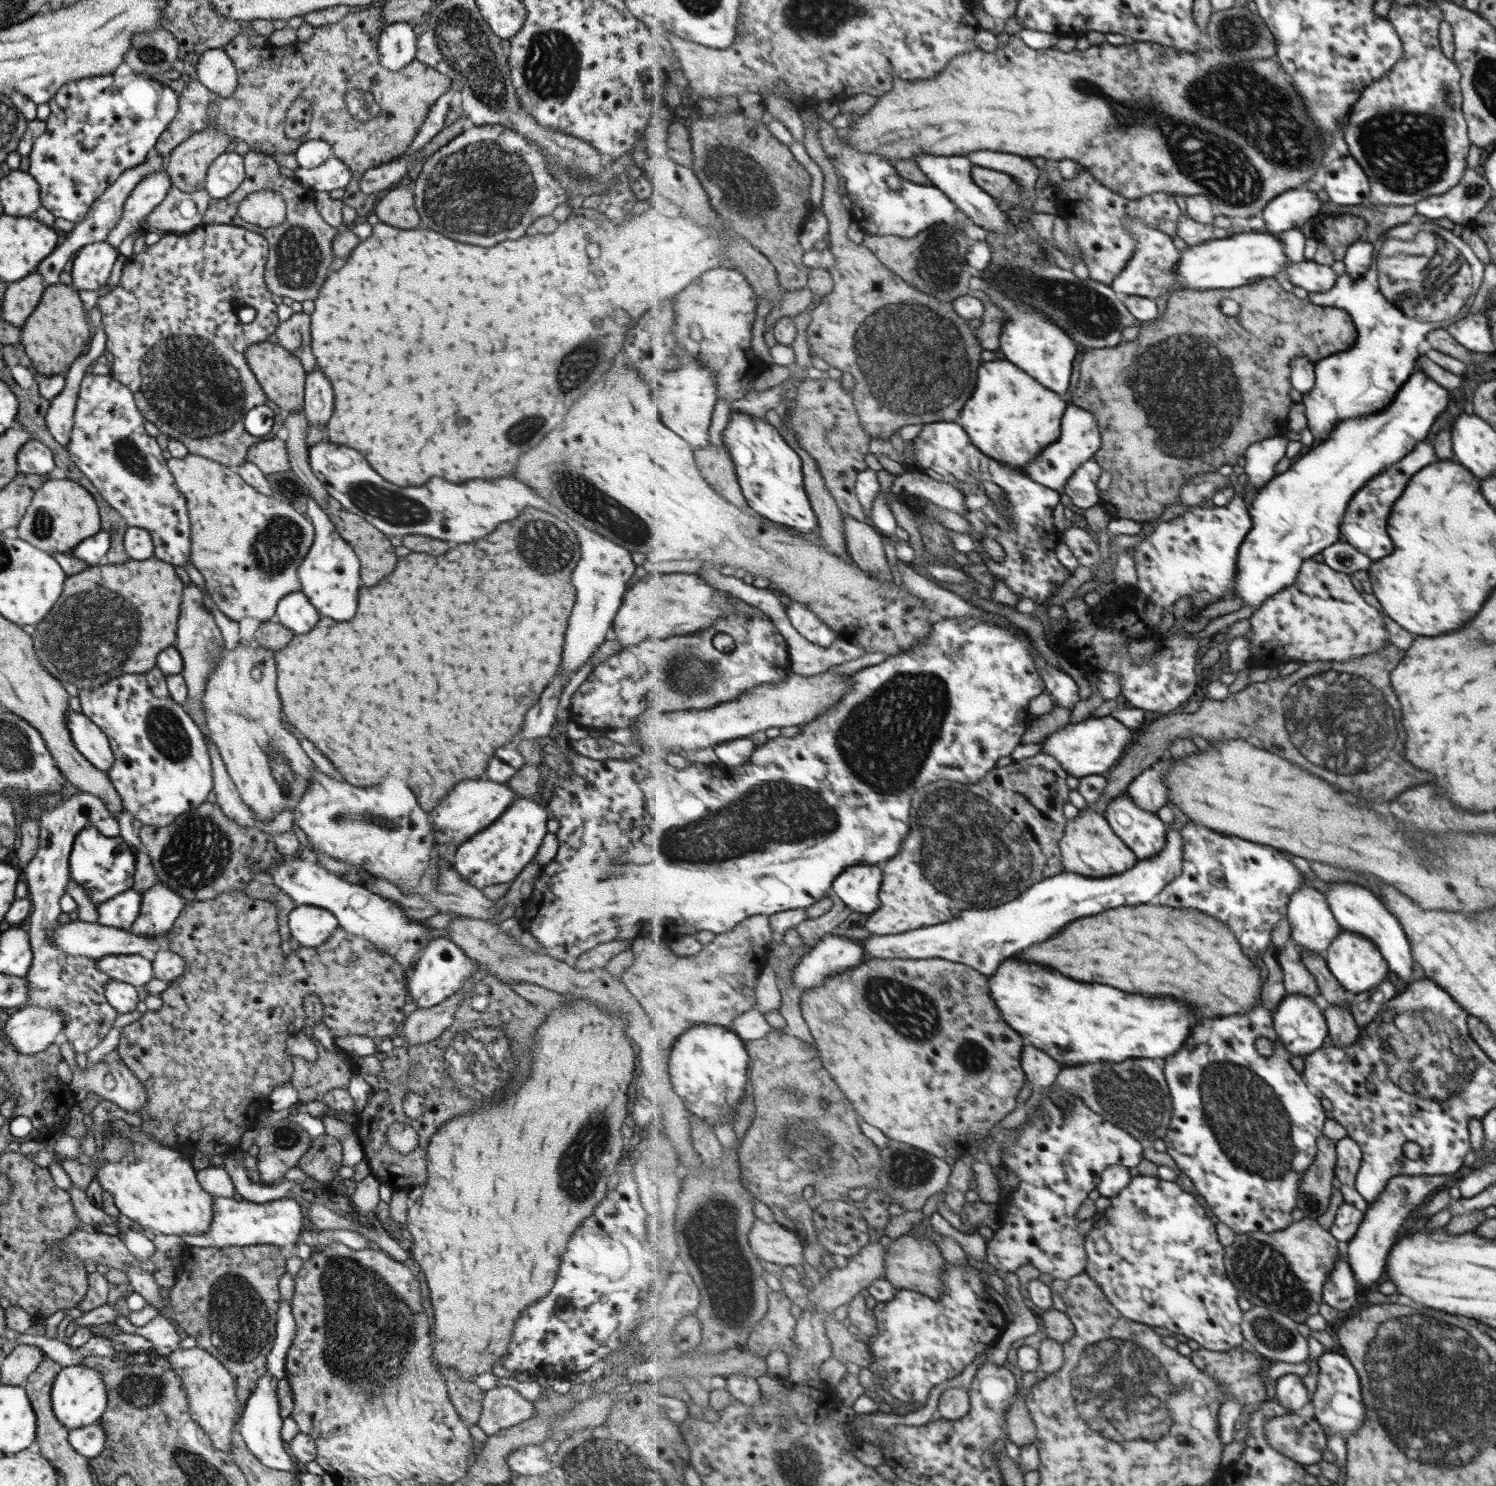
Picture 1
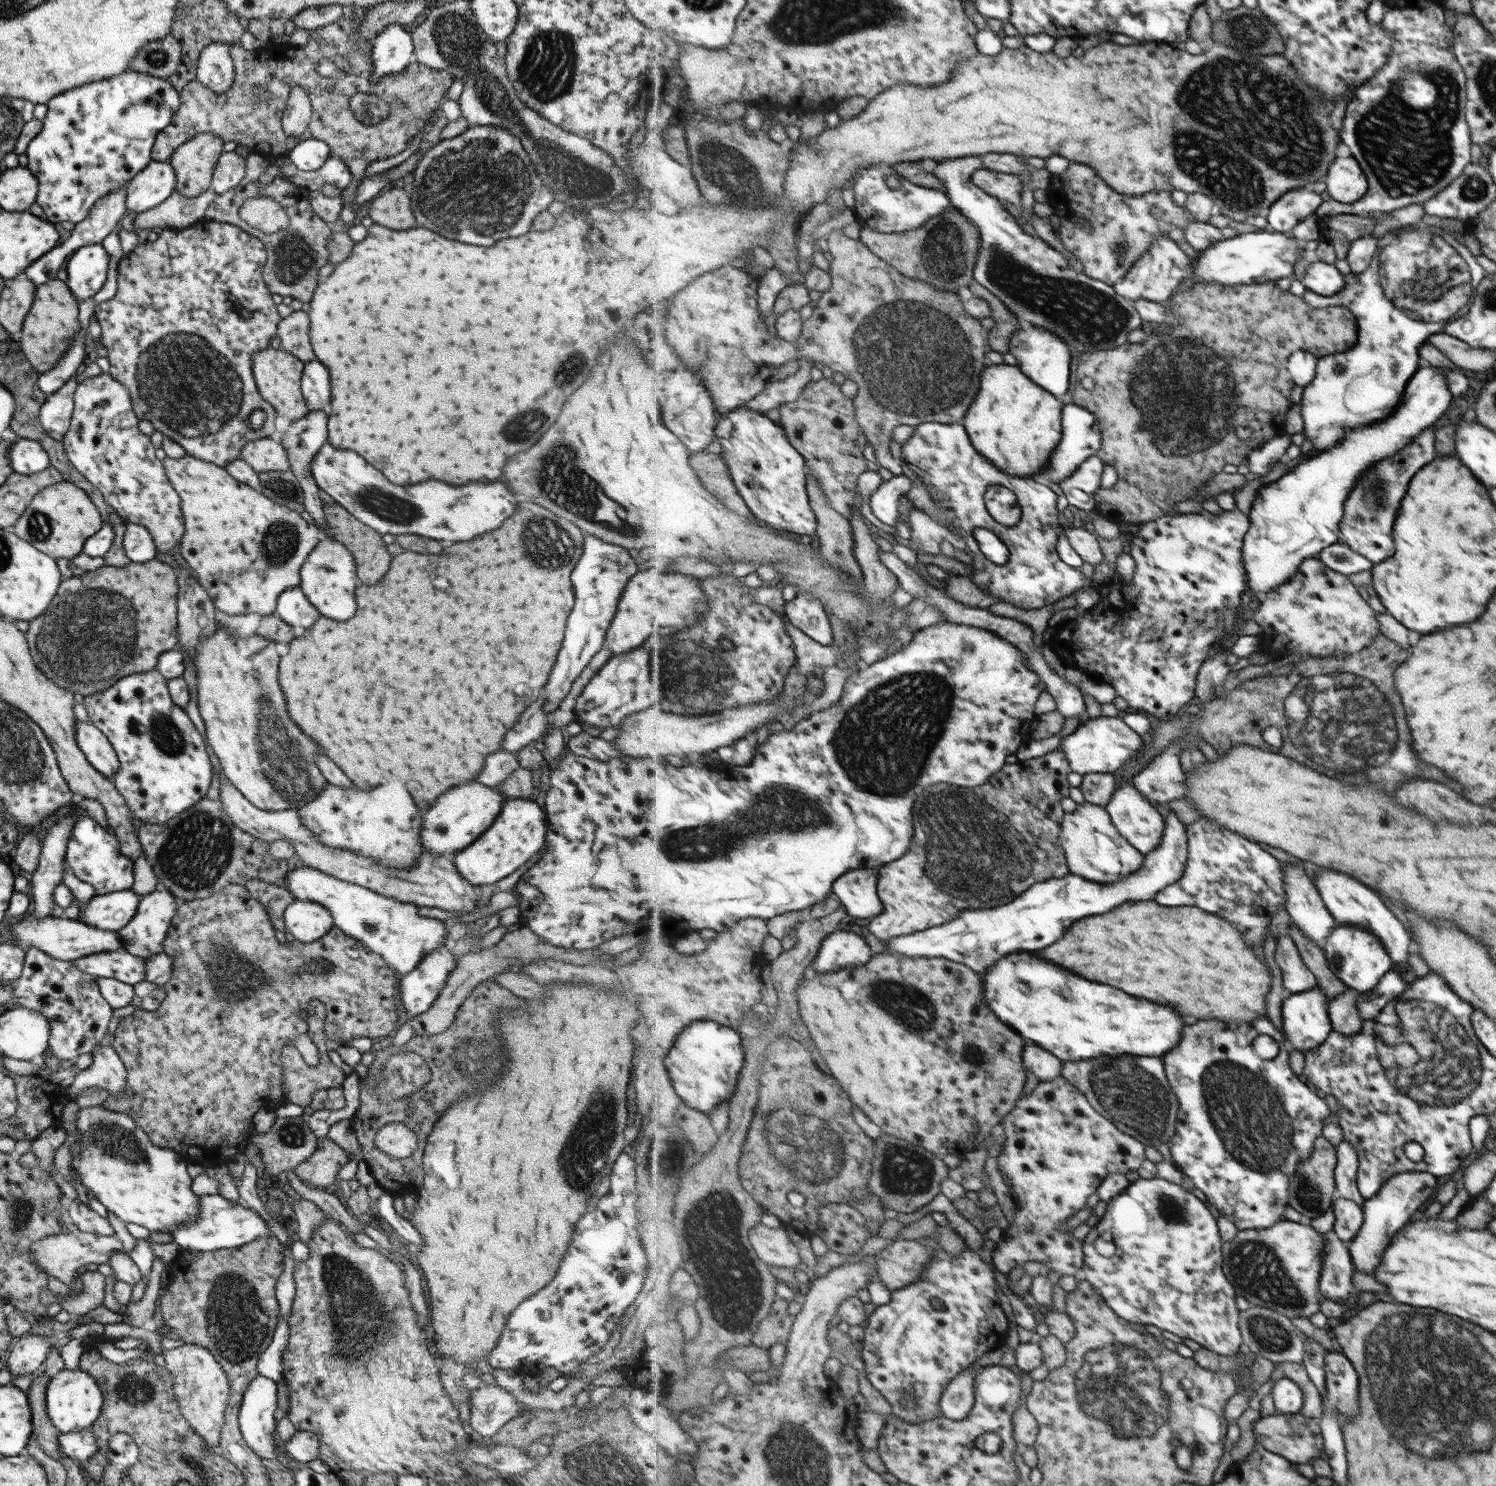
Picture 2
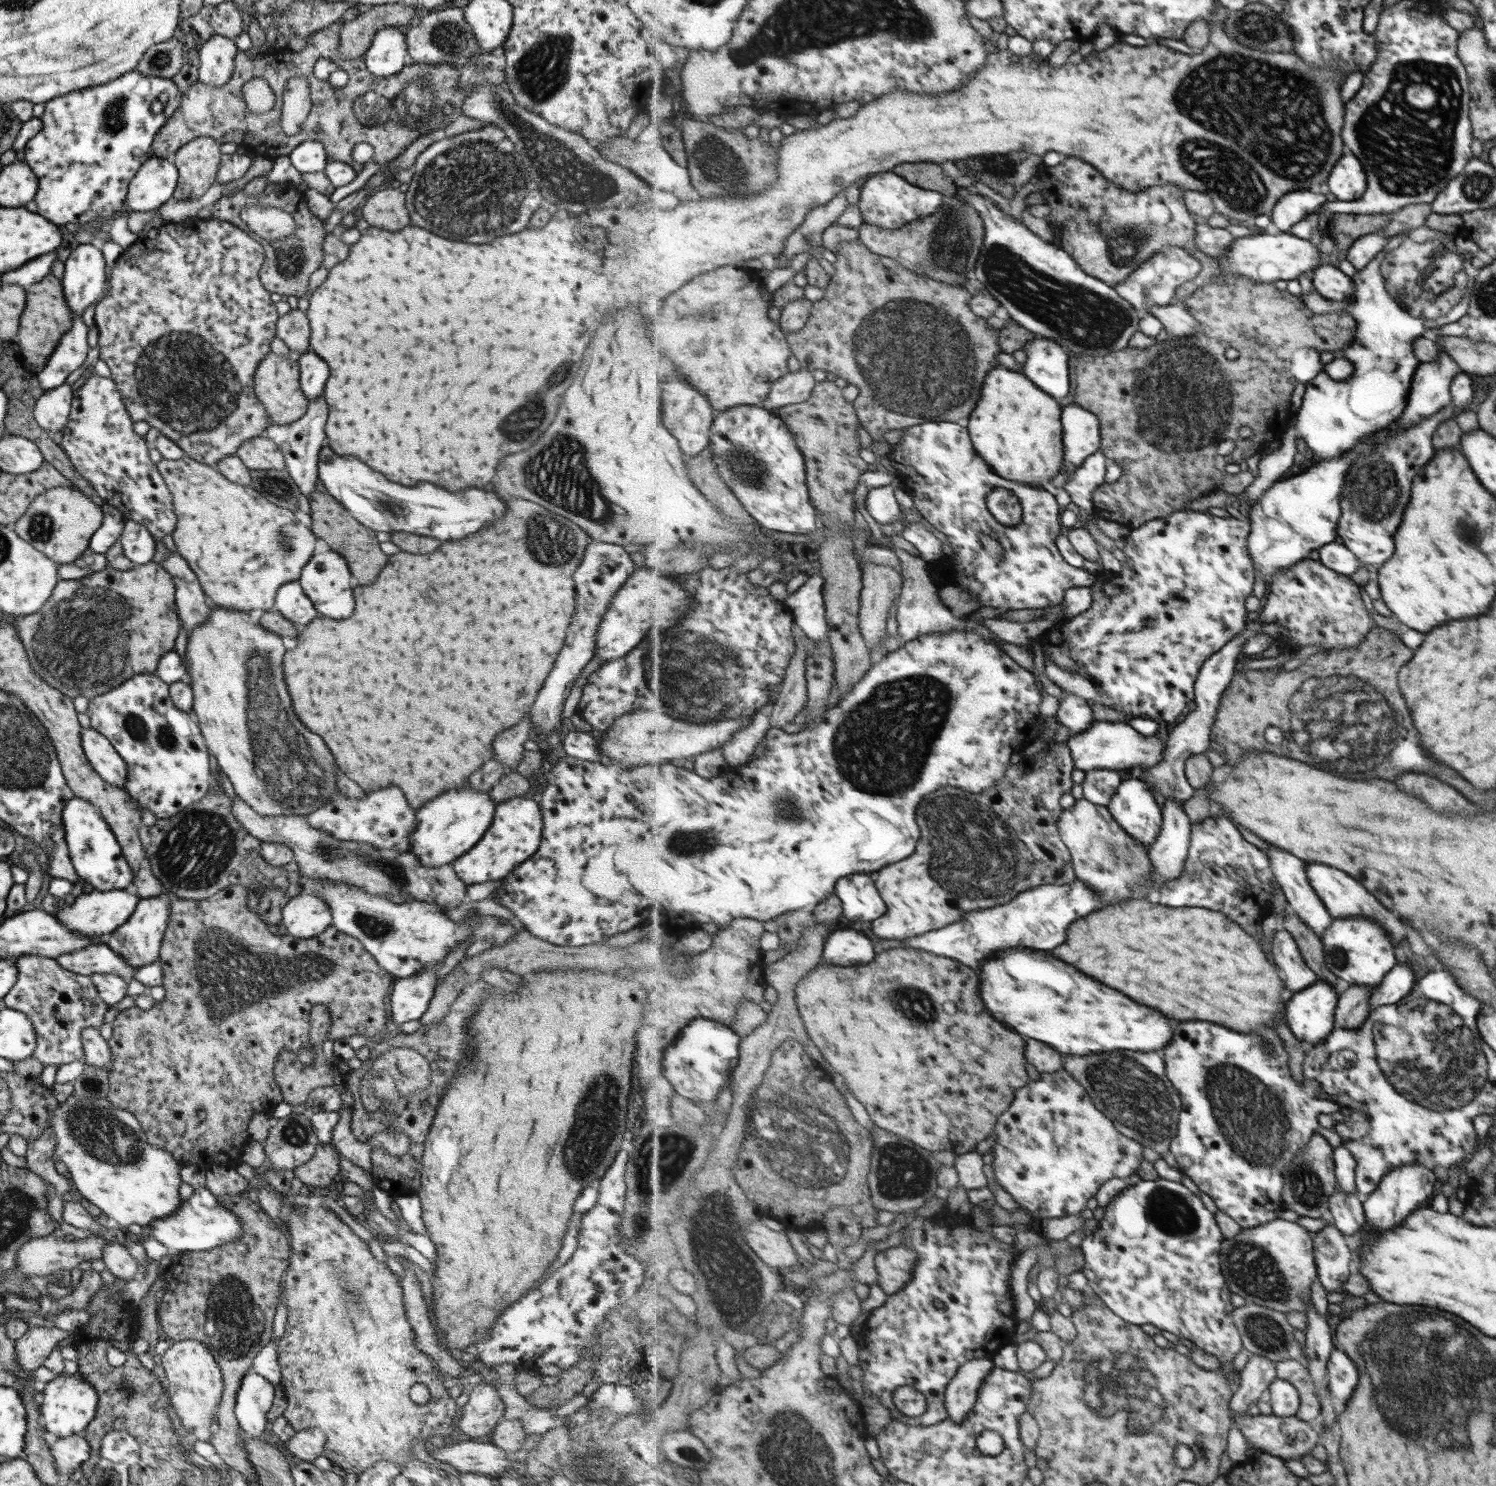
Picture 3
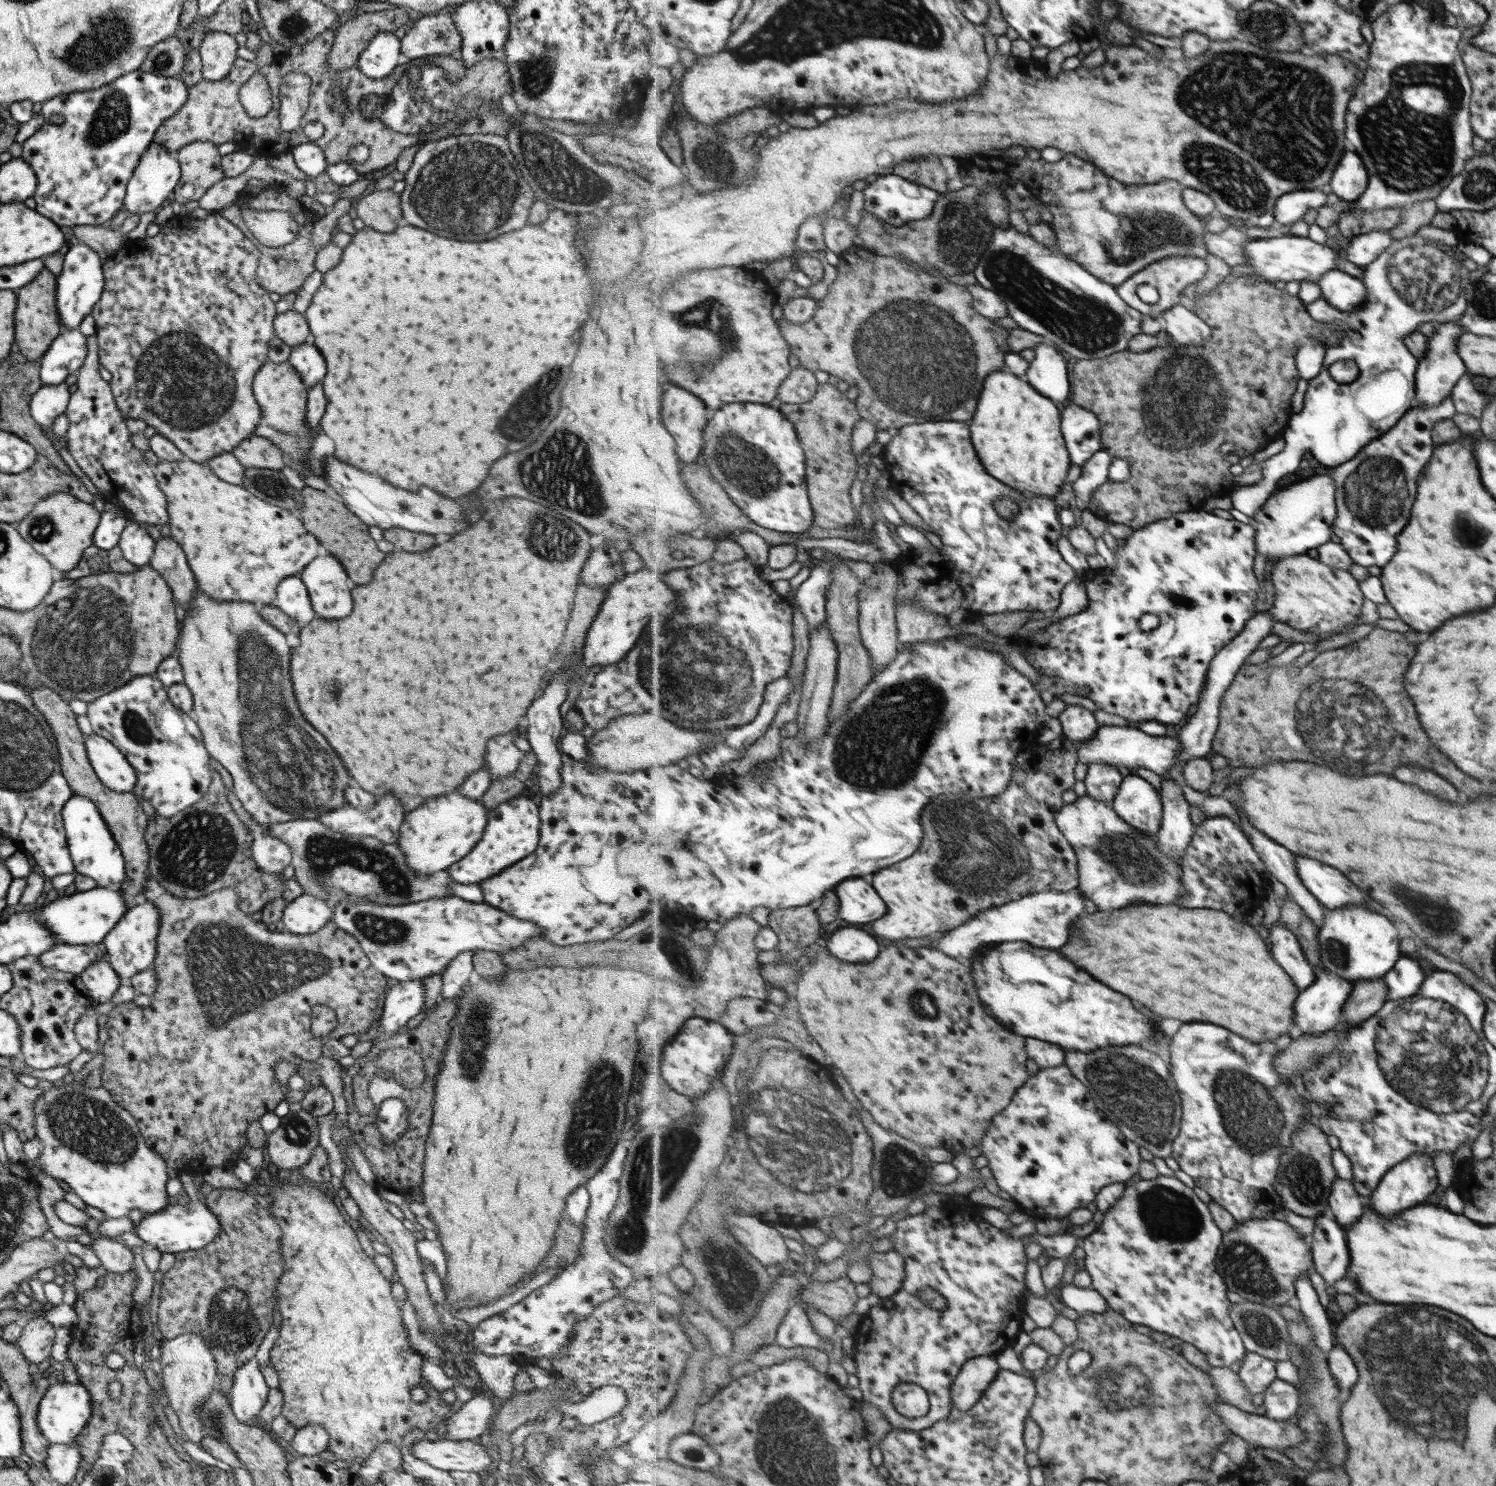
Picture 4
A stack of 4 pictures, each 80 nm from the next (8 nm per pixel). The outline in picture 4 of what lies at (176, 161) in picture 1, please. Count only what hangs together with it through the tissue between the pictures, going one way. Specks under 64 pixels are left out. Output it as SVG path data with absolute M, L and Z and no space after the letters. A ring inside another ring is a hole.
M196 141L183 146L175 153L181 166L181 179L170 196L170 202L184 205L200 200L206 191L225 177L222 155L216 144L210 141Z

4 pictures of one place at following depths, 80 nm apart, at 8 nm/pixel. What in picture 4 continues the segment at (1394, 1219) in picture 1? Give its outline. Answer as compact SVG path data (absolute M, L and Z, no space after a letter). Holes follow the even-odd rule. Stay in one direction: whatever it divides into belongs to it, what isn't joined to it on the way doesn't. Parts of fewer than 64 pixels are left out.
M1416 1153L1402 1163L1396 1164L1383 1176L1375 1191L1376 1196L1371 1195L1370 1204L1372 1208L1376 1208L1376 1212L1384 1212L1384 1216L1396 1216L1400 1210L1422 1204L1430 1194L1436 1192L1436 1188L1438 1188L1438 1176L1433 1158L1426 1153Z

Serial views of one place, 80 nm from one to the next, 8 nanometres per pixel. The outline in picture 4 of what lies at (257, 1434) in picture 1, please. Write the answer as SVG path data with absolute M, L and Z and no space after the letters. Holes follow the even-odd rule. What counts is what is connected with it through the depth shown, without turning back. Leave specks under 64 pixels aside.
M255 1359L242 1364L234 1374L228 1396L236 1418L244 1424L256 1425L256 1417L266 1402L269 1389Z

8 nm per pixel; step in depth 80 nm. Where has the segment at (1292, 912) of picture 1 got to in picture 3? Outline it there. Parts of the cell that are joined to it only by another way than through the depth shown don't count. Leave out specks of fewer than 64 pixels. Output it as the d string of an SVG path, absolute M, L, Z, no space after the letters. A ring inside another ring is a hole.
M1272 844L1267 853L1271 857L1278 882L1288 898L1289 907L1295 910L1306 924L1314 927L1322 940L1323 930L1330 926L1333 916L1316 895L1316 889L1308 876L1308 864L1302 858Z

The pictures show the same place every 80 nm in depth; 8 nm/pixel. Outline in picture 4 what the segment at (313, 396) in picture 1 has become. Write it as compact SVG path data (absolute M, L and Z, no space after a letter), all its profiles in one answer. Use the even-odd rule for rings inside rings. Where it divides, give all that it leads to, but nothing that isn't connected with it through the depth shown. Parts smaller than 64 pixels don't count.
M309 336L302 344L293 346L289 357L289 363L296 369L296 372L302 377L303 384L307 390L322 382L326 374L326 364L324 356L318 352L318 348L312 342L312 336Z

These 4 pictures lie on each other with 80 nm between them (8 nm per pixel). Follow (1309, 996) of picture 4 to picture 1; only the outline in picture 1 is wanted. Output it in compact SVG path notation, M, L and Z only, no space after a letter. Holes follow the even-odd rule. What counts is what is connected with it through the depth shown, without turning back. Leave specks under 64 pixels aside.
M1290 995L1275 1016L1280 1040L1298 1056L1314 1054L1328 1036L1327 1020L1316 1001L1306 995Z

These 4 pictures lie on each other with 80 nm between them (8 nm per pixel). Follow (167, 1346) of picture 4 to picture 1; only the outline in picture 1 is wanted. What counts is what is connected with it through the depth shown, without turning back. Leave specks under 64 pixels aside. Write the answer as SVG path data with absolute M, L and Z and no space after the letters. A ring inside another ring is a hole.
M200 1347L178 1348L169 1355L170 1365L180 1377L180 1382L186 1391L189 1412L194 1422L209 1436L212 1444L223 1452L231 1449L231 1434L238 1428L241 1412L237 1412L235 1380L228 1369Z

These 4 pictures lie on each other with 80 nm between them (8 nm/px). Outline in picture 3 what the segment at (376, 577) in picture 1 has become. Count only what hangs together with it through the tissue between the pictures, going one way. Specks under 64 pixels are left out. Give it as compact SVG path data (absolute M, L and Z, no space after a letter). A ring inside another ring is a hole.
M317 489L311 494L310 516L312 525L310 528L316 537L325 540L331 549L339 552L348 563L350 572L358 580L358 584L372 584L382 570L382 566L388 562L388 556L378 548L380 542L376 538L376 531L360 524L332 495L322 493Z

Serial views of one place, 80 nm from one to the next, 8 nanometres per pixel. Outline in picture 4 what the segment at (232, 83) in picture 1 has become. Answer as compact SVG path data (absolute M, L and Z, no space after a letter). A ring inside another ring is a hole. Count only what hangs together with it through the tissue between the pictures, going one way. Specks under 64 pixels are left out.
M205 32L199 47L202 76L206 80L222 80L228 76L237 59L238 43L225 32Z

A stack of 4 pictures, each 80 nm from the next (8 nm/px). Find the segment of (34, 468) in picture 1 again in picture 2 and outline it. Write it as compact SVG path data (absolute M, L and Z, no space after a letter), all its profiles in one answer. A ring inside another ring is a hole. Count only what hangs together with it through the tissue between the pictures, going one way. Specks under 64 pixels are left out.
M19 437L11 444L7 454L13 472L19 472L22 476L43 471L51 466L45 448L30 439Z

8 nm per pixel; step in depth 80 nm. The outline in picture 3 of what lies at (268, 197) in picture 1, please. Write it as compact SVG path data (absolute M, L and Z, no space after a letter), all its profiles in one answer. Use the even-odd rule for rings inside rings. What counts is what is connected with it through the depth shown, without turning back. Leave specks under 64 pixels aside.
M248 206L241 208L241 219L249 226L249 232L270 241L287 239L296 228L293 216L277 207Z

